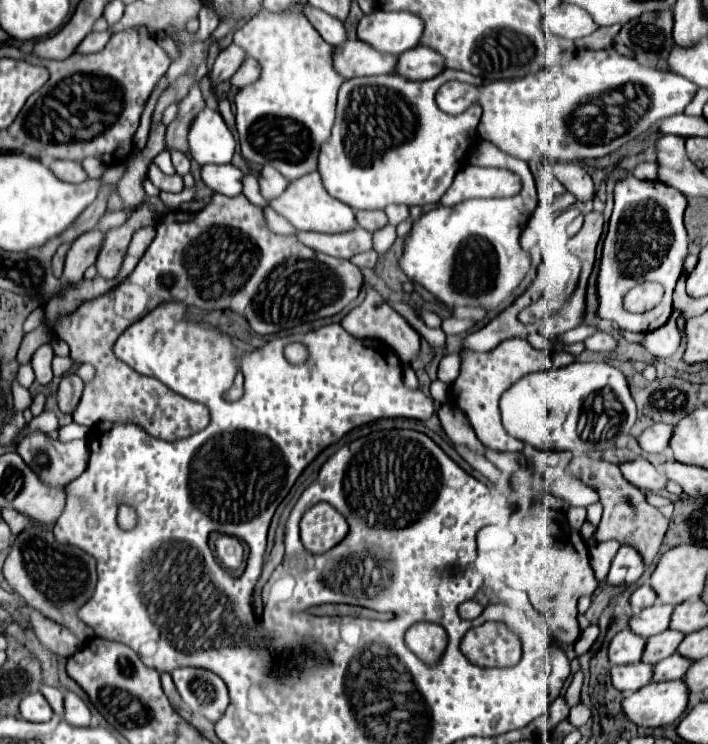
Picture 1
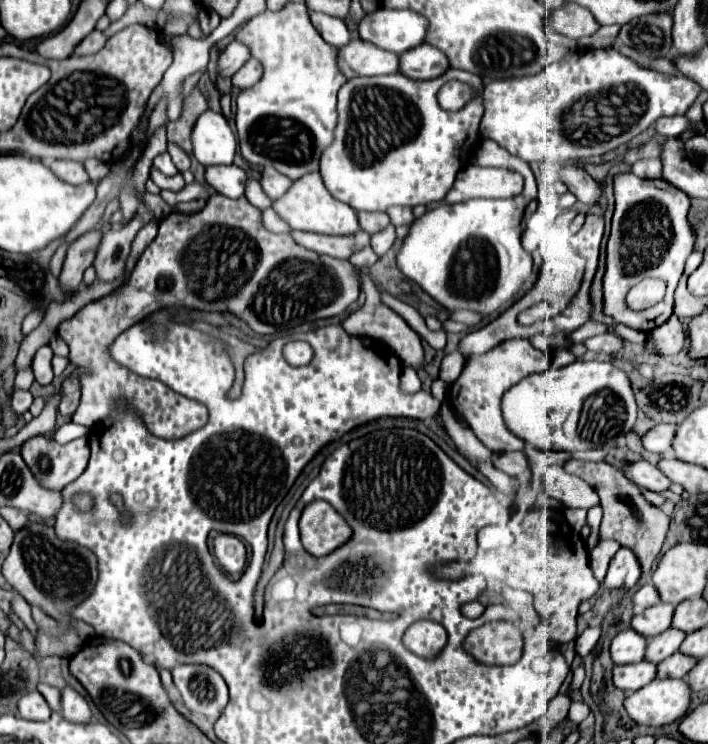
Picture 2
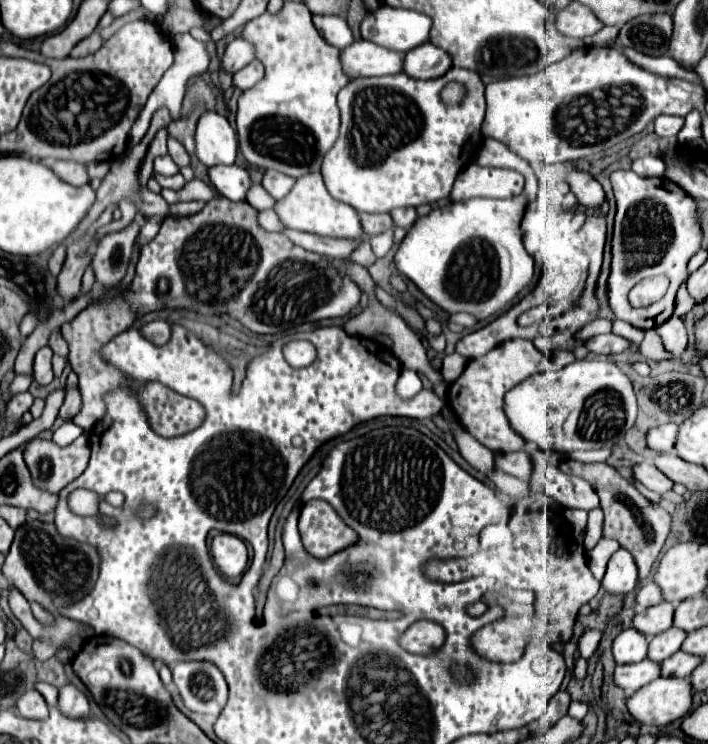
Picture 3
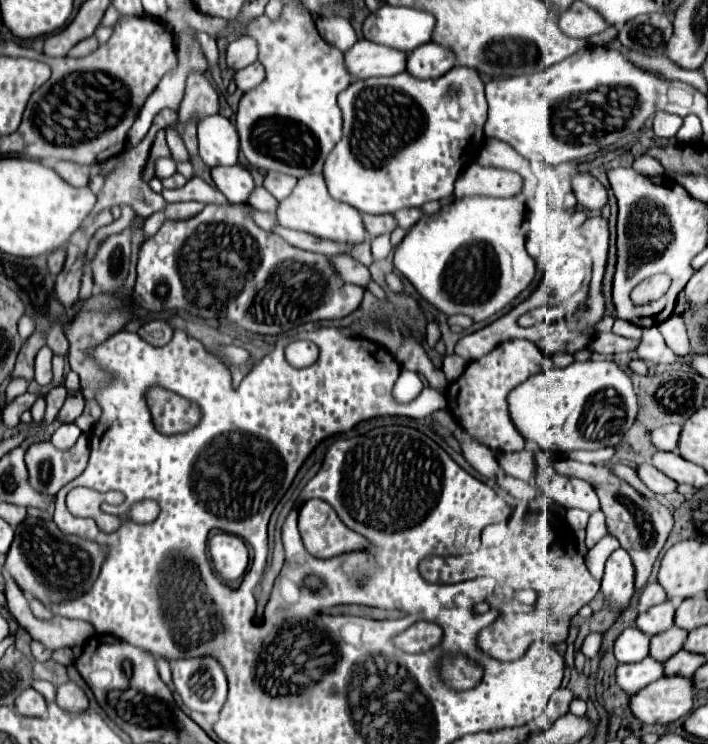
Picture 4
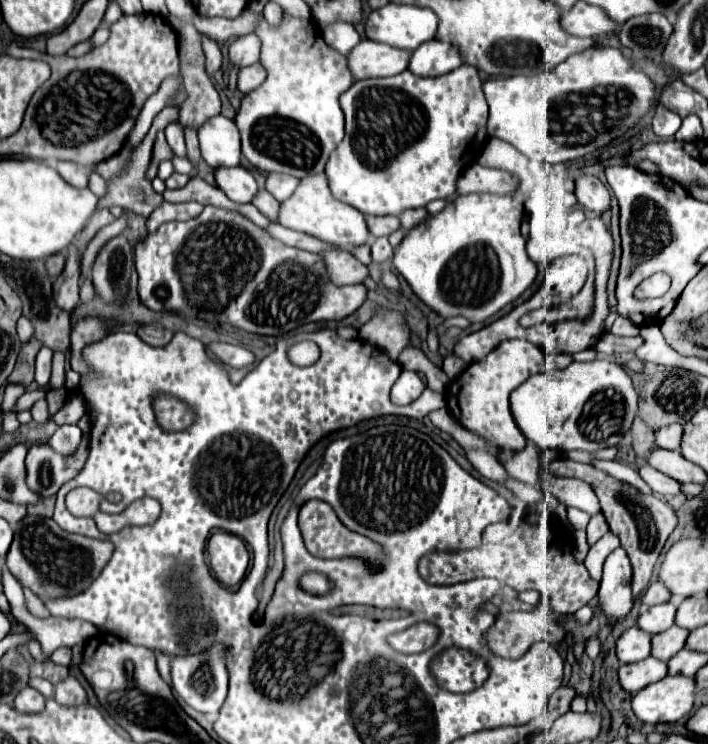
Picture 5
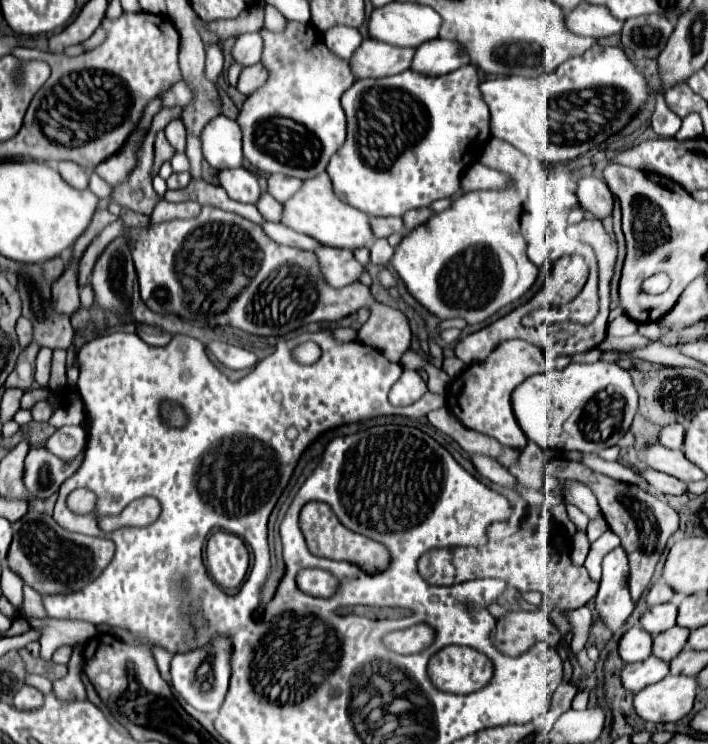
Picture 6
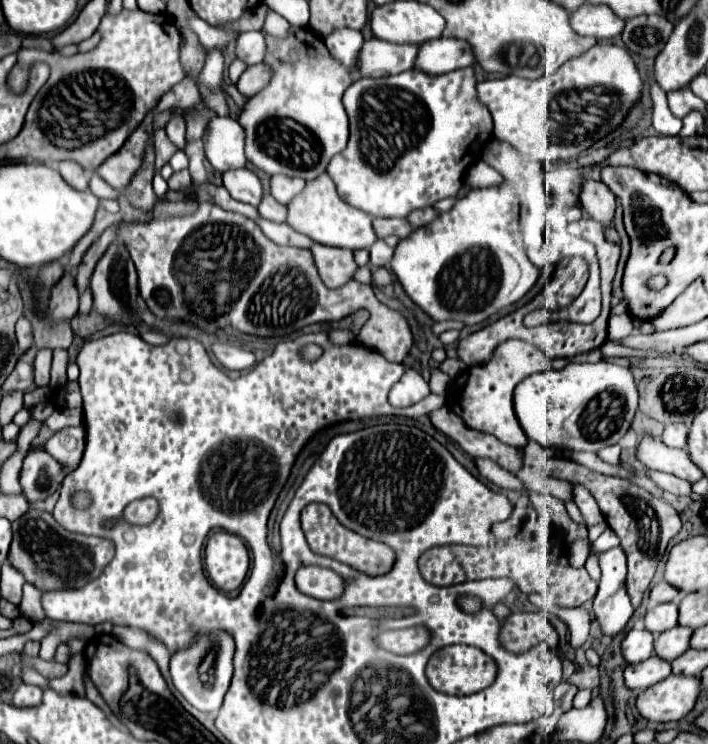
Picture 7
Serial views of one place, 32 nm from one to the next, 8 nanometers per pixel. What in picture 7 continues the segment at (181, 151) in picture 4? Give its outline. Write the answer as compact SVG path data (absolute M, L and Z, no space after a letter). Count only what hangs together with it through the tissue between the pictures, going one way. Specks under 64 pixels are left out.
M180 114L172 116L170 122L166 124L166 134L182 150L184 144L186 144L186 140L184 140L184 134L186 134L186 120L184 120L184 116L180 116Z

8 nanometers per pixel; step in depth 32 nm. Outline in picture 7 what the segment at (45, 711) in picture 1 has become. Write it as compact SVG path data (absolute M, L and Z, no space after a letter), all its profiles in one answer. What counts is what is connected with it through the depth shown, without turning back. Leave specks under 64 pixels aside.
M20 684L14 692L14 704L18 708L26 708L26 706L36 706L42 700L42 688L38 686L30 686L30 684Z

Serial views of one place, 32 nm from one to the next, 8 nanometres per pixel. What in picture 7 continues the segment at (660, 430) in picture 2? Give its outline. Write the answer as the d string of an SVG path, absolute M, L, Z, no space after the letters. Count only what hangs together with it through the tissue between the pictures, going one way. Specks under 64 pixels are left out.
M668 424L662 434L664 444L672 448L686 448L688 442L688 428L684 424Z

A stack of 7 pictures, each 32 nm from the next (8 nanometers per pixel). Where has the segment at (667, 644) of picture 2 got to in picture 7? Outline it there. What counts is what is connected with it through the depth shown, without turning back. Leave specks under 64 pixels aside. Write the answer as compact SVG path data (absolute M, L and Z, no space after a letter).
M676 626L666 632L662 632L656 642L654 642L654 652L656 656L672 662L678 656L682 656L690 648L690 638L692 638L692 628L686 626Z

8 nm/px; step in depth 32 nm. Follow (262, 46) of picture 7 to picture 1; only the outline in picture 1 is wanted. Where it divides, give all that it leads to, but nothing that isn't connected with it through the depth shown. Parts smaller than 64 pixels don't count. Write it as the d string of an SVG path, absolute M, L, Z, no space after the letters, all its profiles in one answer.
M230 44L226 50L222 50L214 62L214 70L210 74L212 84L218 84L222 80L228 80L246 60L246 50L238 44Z

